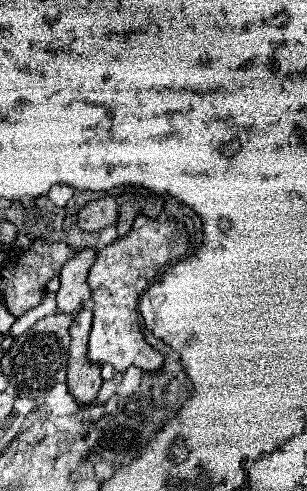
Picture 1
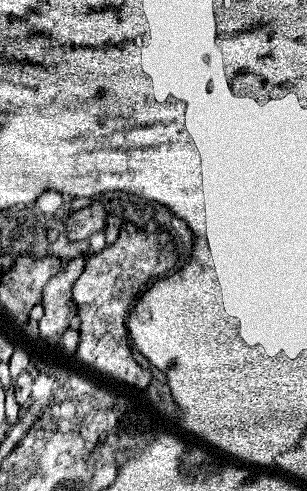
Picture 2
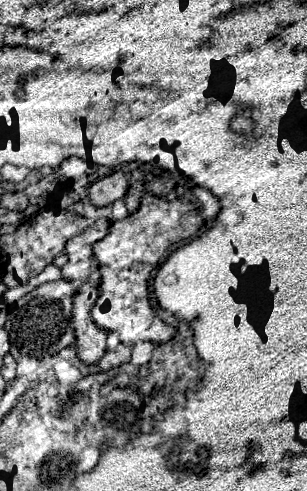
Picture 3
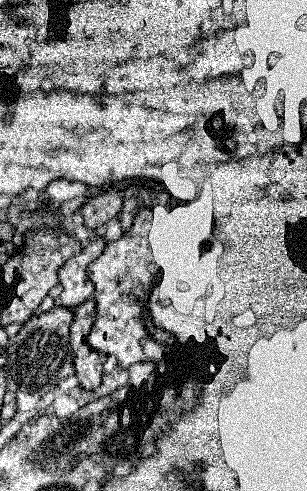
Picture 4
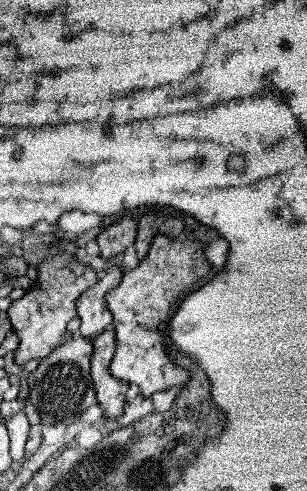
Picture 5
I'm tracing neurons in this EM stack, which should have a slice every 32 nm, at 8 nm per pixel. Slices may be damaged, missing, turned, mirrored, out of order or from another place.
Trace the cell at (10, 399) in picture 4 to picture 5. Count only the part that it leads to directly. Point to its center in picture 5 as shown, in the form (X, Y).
(36, 430)

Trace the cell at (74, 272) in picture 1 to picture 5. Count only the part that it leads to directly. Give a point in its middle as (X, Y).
(95, 315)

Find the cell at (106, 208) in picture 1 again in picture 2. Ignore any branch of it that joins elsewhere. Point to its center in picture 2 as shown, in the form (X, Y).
(82, 225)

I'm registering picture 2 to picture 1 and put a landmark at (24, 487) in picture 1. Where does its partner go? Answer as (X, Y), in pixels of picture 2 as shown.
(41, 477)

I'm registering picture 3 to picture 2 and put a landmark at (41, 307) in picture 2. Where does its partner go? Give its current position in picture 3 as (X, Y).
(65, 254)

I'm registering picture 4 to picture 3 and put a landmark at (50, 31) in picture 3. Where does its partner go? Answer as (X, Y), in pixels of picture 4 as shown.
(38, 52)

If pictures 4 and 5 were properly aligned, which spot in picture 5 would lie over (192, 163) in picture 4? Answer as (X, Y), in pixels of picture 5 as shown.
(204, 189)

